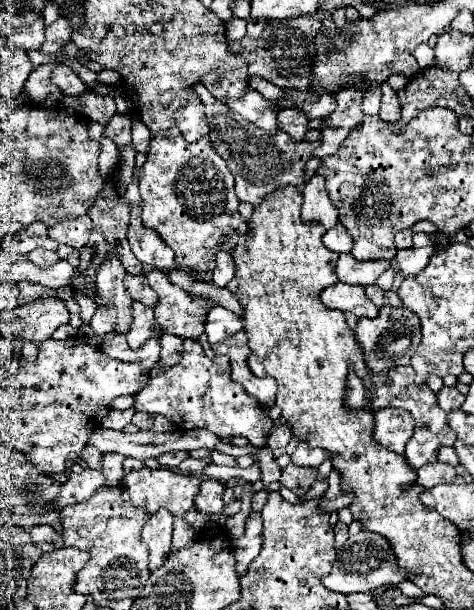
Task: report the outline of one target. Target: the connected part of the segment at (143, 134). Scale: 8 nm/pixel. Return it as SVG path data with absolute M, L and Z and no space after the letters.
M133 120L131 127L132 141L131 144L138 153L146 154L149 150L151 139L149 129L140 120Z

